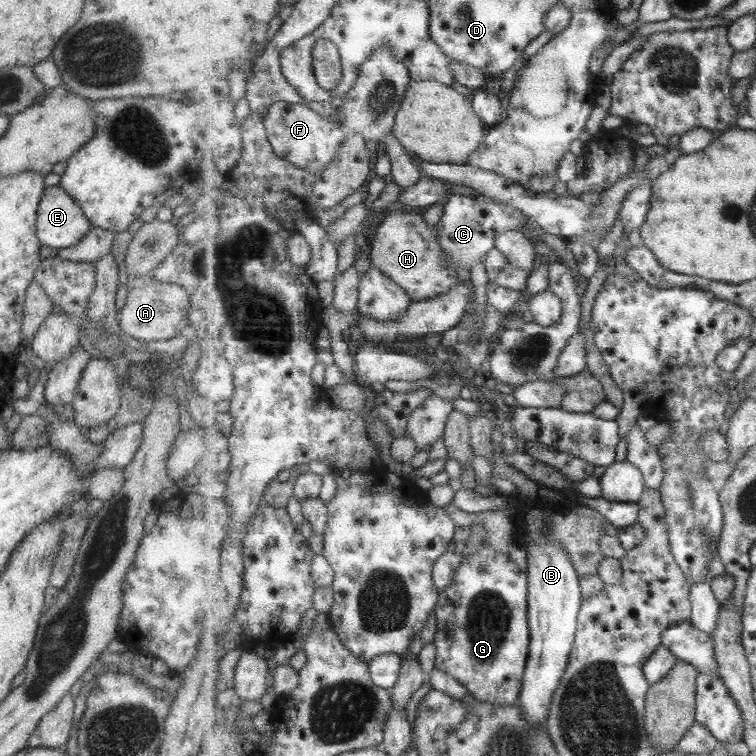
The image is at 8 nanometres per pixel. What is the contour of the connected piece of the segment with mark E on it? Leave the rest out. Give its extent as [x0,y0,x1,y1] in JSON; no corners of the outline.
[35,185,92,248]

